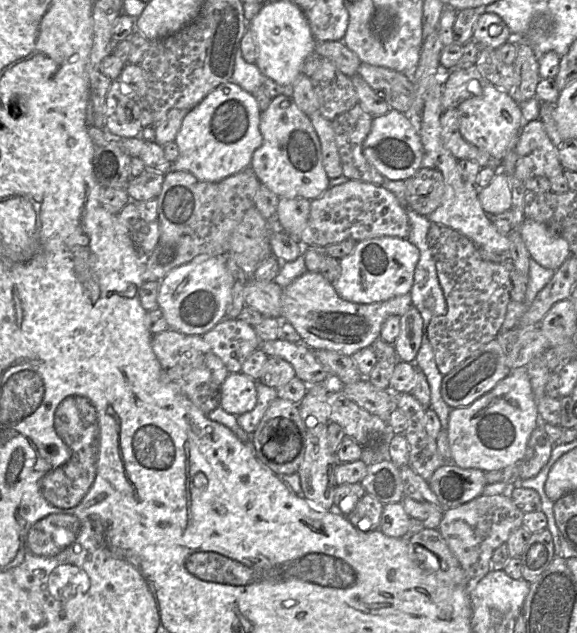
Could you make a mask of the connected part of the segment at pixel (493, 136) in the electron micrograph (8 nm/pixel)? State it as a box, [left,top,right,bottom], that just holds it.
[456,83,528,161]

